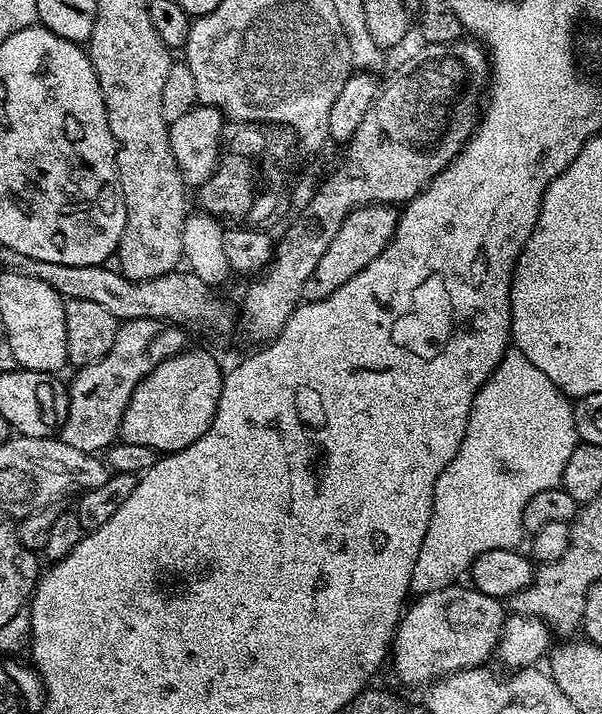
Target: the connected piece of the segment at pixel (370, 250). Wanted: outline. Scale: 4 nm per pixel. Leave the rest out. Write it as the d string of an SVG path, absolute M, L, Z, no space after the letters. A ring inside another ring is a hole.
M364 204L361 208L355 208L344 219L342 226L338 226L338 234L334 234L334 242L330 242L326 254L322 254L318 266L314 266L314 274L306 278L304 296L308 300L326 298L334 294L338 286L350 282L350 278L354 278L358 270L370 266L370 262L374 262L374 258L378 258L378 254L382 254L382 250L386 250L386 246L392 240L397 219L397 209L390 204Z

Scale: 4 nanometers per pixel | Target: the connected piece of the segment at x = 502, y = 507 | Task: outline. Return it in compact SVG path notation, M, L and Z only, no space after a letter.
M515 346L509 347L508 351L504 353L504 357L498 362L498 366L488 375L488 380L473 398L472 409L466 422L466 434L458 446L458 454L454 454L454 458L448 463L446 470L442 470L442 474L434 486L430 526L426 526L426 538L422 538L422 550L418 550L418 558L414 562L414 574L412 575L411 591L417 597L422 597L427 592L433 592L439 588L449 587L455 581L452 580L455 576L460 576L463 572L465 575L471 560L482 552L506 550L507 548L519 549L521 547L520 539L525 539L526 536L522 522L526 502L530 502L530 498L534 498L534 494L538 494L542 490L561 487L566 462L578 443L572 405L573 401L565 392L558 386L554 386L554 382L550 382L550 378L546 378L546 374L542 374L542 370L538 370L538 366L534 366L534 362L530 362L530 358L526 358L526 354L522 354Z

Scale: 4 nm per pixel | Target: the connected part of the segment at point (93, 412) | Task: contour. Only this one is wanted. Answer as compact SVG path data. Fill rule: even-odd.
M126 320L116 329L114 346L110 346L101 360L79 369L68 389L68 412L58 429L59 439L74 450L93 454L112 447L120 434L122 414L134 394L135 388L151 374L163 360L185 351L183 327L162 320Z

